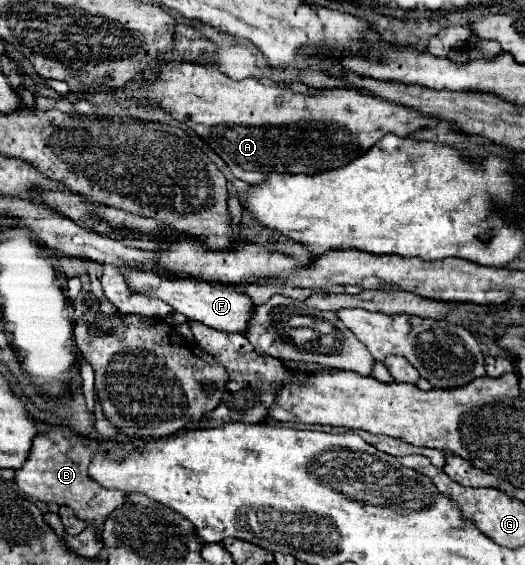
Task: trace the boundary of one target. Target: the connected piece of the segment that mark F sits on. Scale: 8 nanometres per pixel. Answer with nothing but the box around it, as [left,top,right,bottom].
[120,267,256,333]

